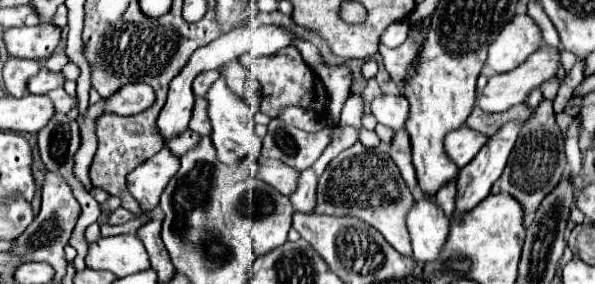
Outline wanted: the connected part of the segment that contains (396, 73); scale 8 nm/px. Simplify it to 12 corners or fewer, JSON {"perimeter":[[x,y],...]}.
{"perimeter":[[430,17],[410,31],[400,47],[388,49],[379,41],[378,51],[386,71],[402,91],[412,59],[420,53]]}

